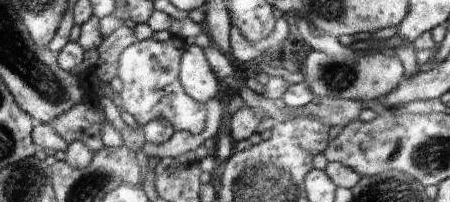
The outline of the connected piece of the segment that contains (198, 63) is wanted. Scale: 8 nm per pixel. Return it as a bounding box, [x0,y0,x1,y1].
[181,44,223,103]

